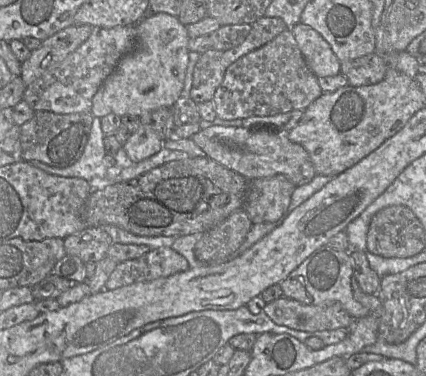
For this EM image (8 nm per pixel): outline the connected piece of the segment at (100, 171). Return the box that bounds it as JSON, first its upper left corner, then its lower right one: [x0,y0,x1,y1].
[27,117,107,182]

